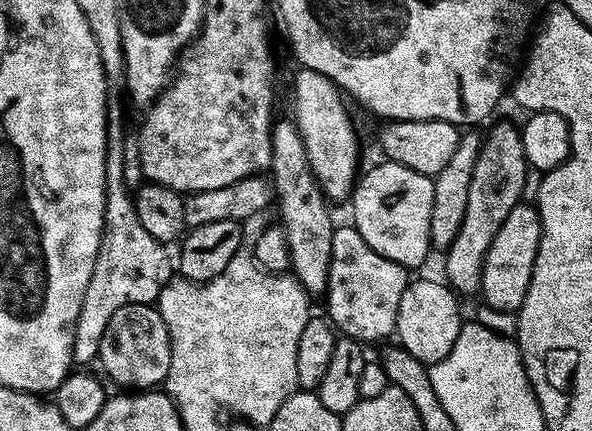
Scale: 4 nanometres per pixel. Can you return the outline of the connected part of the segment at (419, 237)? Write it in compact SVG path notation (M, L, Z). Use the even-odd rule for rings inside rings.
M392 162L380 163L356 181L351 193L352 227L357 229L363 242L375 250L375 254L383 254L383 258L391 258L391 262L416 270L431 253L433 177Z

